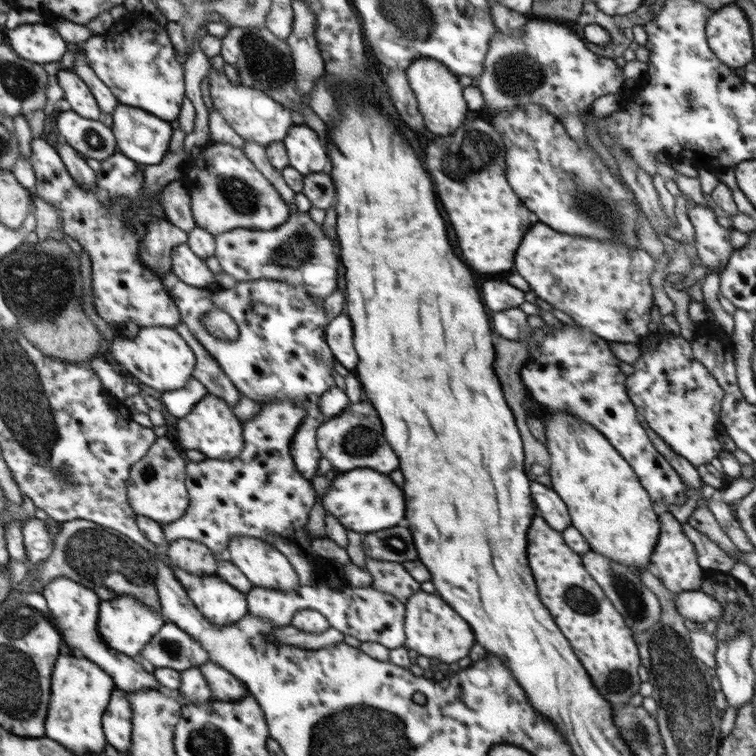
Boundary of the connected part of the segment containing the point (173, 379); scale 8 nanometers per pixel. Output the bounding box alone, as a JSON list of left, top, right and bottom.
[111,326,196,393]

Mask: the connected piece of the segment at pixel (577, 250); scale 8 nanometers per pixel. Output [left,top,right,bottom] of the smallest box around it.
[516,224,655,345]

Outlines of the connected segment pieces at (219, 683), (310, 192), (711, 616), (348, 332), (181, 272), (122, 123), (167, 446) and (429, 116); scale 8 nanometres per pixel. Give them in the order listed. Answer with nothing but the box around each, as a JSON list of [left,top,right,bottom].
[[199,660,247,702],[302,172,337,210],[675,590,723,623],[325,313,359,372],[171,243,215,289],[112,102,173,165],[128,434,189,524],[405,57,468,136]]

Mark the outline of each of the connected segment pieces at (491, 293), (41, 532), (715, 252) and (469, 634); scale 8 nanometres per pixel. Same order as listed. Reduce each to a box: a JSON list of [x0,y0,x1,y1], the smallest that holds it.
[[482,279,524,313],[22,517,53,564],[687,205,734,267],[403,590,474,665]]

